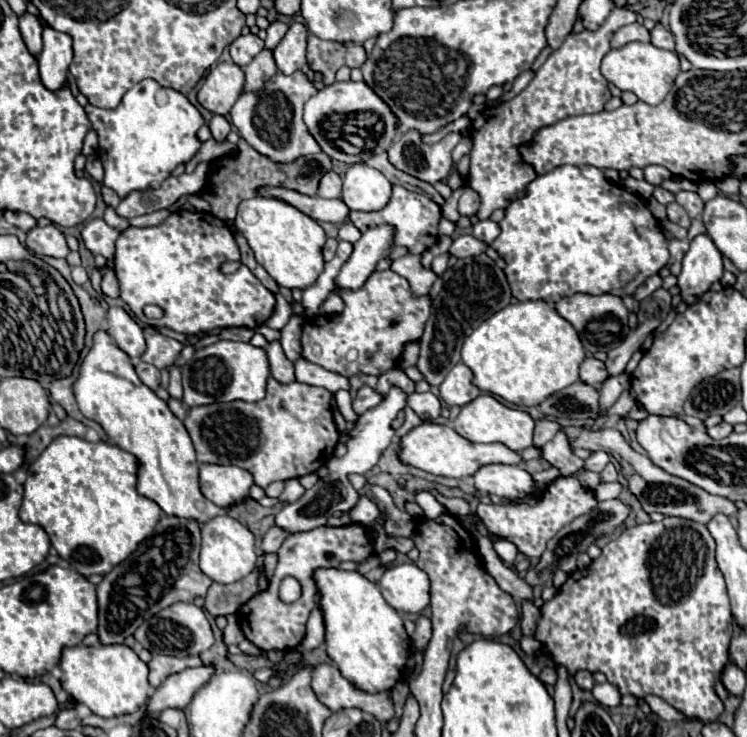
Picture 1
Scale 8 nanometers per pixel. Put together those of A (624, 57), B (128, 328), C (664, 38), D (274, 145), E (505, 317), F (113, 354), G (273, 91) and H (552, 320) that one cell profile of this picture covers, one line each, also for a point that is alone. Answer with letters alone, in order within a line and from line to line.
A
B
C
D G
E H
F

